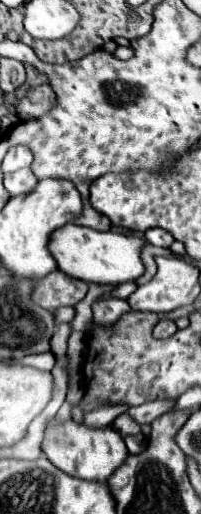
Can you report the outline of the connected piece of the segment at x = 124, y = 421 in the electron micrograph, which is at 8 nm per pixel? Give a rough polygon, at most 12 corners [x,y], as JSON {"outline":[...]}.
{"outline":[[121,414],[111,424],[121,436],[141,432],[139,424]]}

